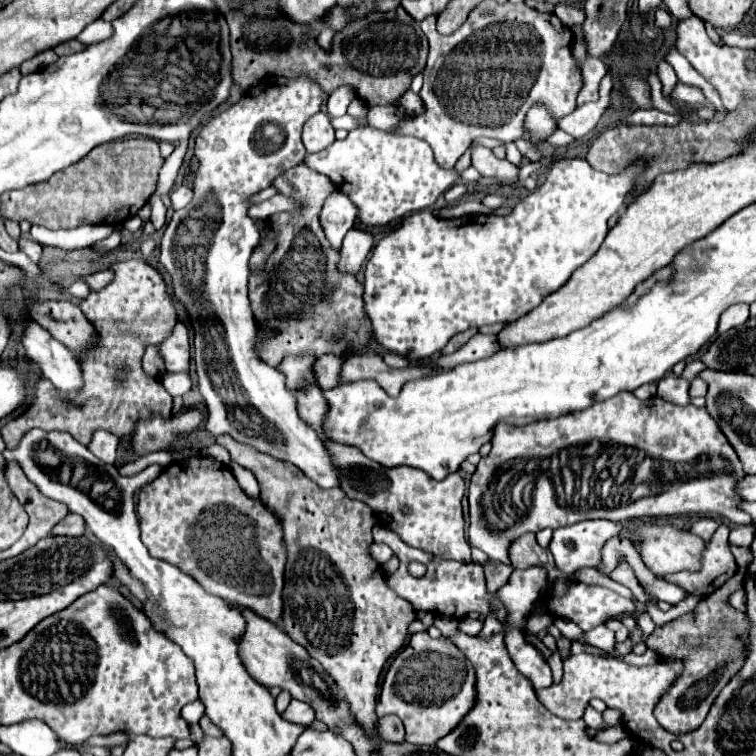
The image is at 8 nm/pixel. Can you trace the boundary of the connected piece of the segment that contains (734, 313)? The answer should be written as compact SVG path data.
M738 303L738 305L732 305L728 307L722 317L720 317L720 323L718 323L718 333L724 333L732 327L738 327L742 325L746 319L750 317L750 307L746 303Z

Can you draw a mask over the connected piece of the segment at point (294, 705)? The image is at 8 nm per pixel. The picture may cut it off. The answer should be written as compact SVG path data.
M292 699L290 705L288 705L288 709L286 709L286 713L282 713L282 717L284 717L286 721L304 723L304 725L306 725L306 723L312 723L312 721L314 721L316 713L314 713L314 709L310 709L310 705L306 705L304 701Z

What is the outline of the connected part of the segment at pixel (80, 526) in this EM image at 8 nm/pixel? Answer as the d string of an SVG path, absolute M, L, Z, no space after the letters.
M68 513L50 535L64 535L64 537L80 537L84 533L84 519L76 513Z

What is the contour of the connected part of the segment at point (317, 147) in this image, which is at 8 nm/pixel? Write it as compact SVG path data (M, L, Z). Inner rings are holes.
M316 113L306 121L302 131L302 143L308 153L318 153L334 141L334 127L330 125L330 119L324 113Z

